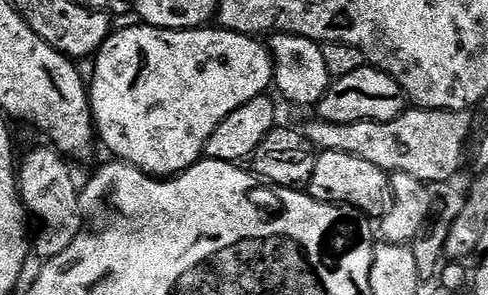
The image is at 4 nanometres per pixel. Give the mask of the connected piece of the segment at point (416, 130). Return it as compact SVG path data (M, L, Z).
M405 109L389 122L351 122L334 124L315 120L306 129L306 137L317 151L346 152L370 160L389 175L405 173L425 184L452 182L464 162L464 145L472 134L472 117L467 110Z

